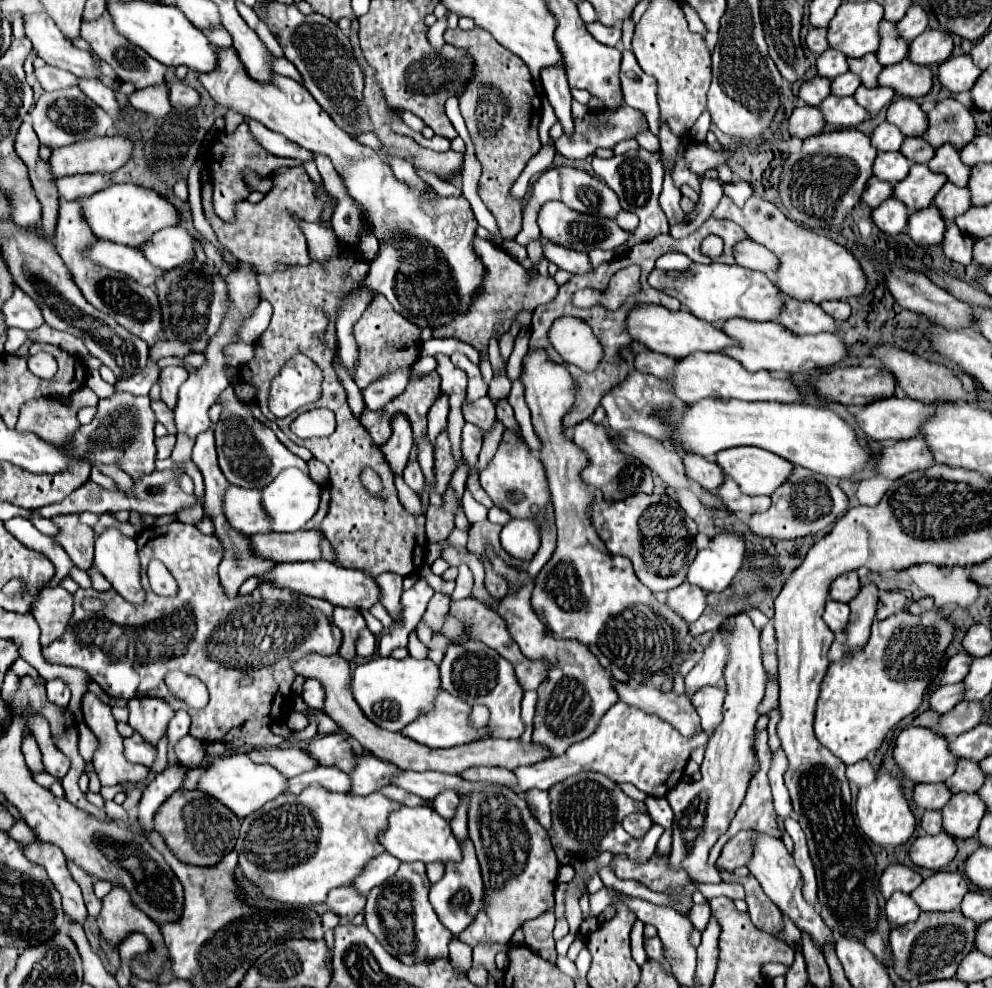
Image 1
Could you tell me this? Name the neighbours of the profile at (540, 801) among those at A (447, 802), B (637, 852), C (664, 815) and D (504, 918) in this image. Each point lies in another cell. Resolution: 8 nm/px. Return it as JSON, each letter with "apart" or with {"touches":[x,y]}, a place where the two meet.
{"A":"apart","B":{"touches":[551,813]},"C":"apart","D":{"touches":[541,824]}}

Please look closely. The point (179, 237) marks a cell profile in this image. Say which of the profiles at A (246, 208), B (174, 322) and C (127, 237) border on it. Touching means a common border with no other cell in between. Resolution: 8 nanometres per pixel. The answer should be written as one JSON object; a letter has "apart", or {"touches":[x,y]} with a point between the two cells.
{"A":"apart","B":{"touches":[179,265]},"C":{"touches":[156,232]}}

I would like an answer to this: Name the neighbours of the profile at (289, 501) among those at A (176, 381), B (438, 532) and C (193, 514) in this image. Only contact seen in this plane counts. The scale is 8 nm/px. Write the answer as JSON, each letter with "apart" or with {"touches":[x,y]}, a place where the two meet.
{"A":"apart","B":"apart","C":"apart"}

